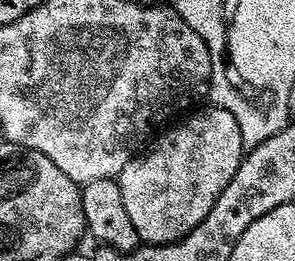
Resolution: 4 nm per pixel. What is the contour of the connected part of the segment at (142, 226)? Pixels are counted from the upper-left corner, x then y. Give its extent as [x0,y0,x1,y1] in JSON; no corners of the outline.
[118,107,246,244]

